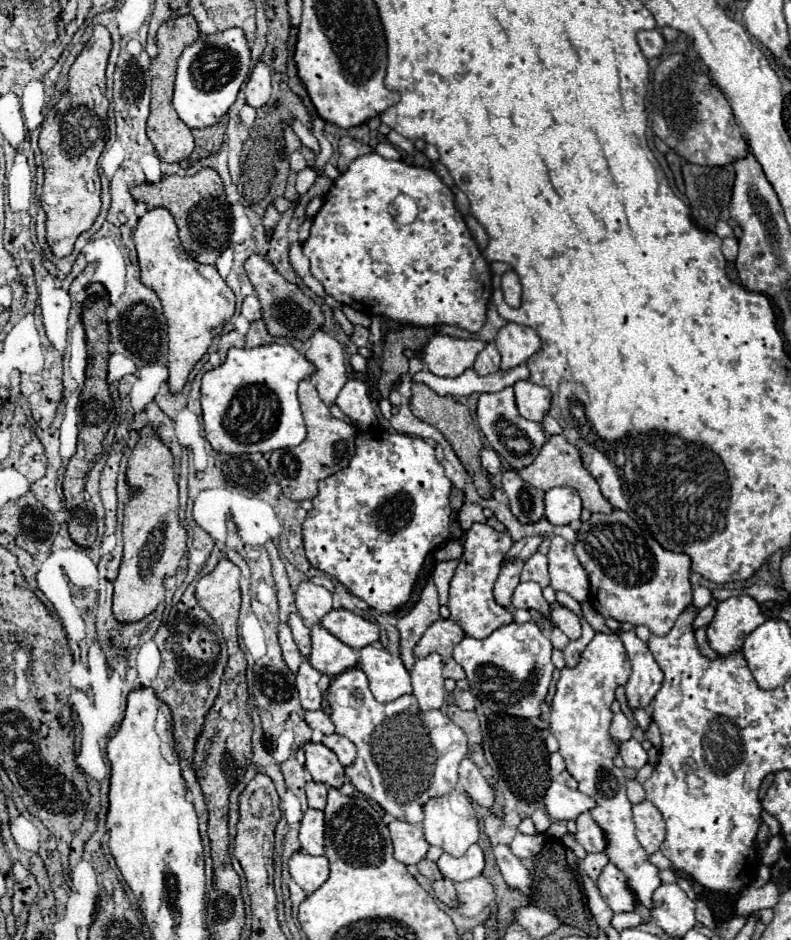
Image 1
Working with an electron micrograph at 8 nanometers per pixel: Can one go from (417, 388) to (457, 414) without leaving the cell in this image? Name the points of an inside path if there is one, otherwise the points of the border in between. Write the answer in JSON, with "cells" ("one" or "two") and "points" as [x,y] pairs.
{"cells":"one","points":[[439,401]]}

